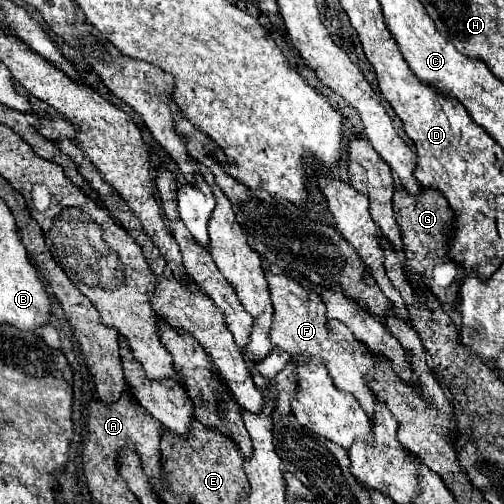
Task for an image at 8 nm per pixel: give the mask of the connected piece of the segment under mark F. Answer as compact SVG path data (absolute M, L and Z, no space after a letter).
M265 267L265 277L269 283L269 295L273 301L273 325L269 329L269 337L273 345L279 349L285 349L289 355L313 355L321 357L327 363L327 369L331 373L331 379L341 391L351 393L365 413L371 417L375 407L375 395L371 393L367 381L363 379L375 365L375 359L369 357L369 351L361 347L361 343L353 337L353 333L339 321L329 321L325 317L325 303L319 293L313 289L303 287L293 277L287 277L285 273L273 273L269 267Z

